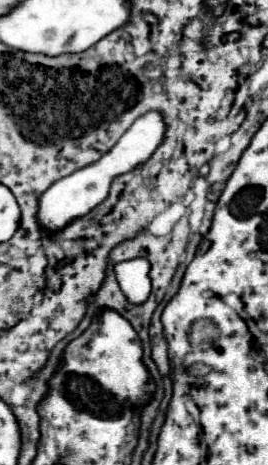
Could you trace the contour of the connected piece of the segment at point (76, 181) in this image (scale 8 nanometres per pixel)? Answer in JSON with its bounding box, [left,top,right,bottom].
[37,111,165,233]

